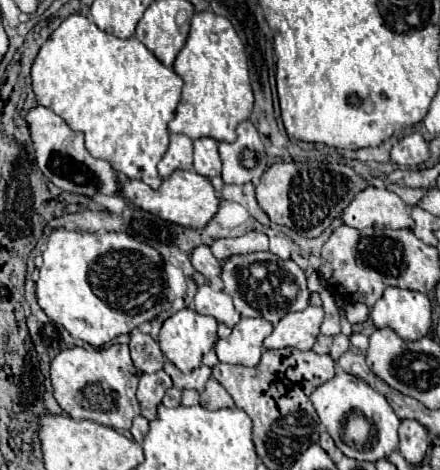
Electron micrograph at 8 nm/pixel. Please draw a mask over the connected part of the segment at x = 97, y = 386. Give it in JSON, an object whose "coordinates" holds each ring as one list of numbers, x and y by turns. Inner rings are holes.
{"coordinates":[[111,344,107,348,97,348,97,350,95,348,85,350,83,346,67,348,51,360,49,374,51,374,53,396,55,396,57,404,75,420,93,420,97,424,103,424,103,426,109,426,115,430,129,430,131,420,135,416,139,416,139,402,135,398,139,374,131,362,127,344]]}

